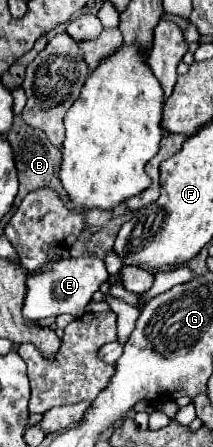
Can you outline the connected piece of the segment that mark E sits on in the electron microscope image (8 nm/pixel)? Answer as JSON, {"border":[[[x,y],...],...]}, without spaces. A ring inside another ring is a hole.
{"border":[[[78,256],[78,258],[62,258],[60,262],[46,264],[38,274],[28,276],[28,292],[24,300],[24,318],[42,320],[56,318],[60,314],[82,316],[86,304],[92,300],[92,294],[100,288],[104,280],[108,280],[108,270],[104,260],[96,256]]]}

